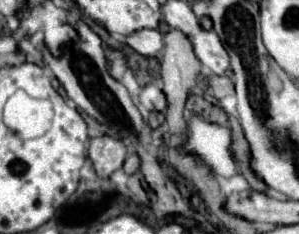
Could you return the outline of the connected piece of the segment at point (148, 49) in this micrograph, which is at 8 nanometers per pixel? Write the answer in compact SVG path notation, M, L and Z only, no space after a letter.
M141 30L127 36L125 44L145 58L155 58L163 50L163 34L157 30Z

